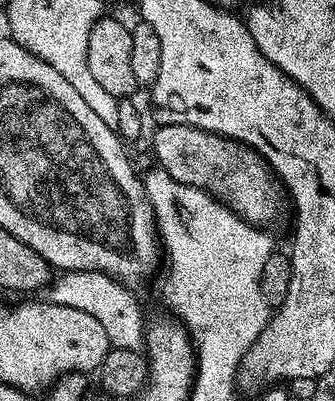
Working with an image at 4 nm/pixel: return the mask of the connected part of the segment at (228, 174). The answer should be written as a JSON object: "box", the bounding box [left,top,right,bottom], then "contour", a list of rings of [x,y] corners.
{"box":[153,124,283,226],"contour":[[[163,124],[154,129],[153,156],[157,159],[156,167],[171,178],[175,178],[175,182],[195,186],[211,193],[218,200],[228,204],[237,216],[241,216],[249,224],[269,226],[269,223],[280,214],[281,196],[283,200],[282,185],[273,169],[252,148],[238,144],[236,140],[228,140],[225,136],[216,136],[207,130],[186,124]]]}

